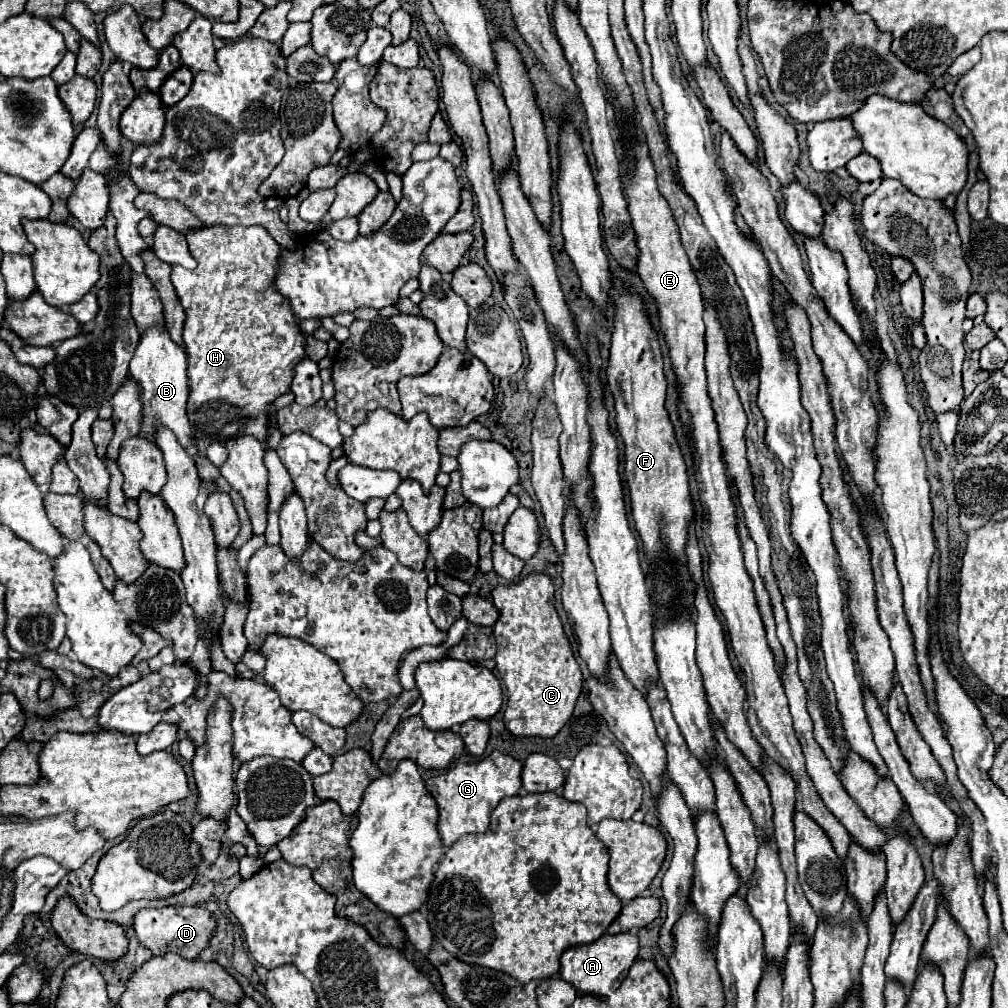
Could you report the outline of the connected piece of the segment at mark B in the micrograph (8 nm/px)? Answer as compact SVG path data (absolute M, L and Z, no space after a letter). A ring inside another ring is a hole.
M157 324L149 330L145 330L139 338L139 344L135 348L135 356L131 360L131 366L129 366L129 374L141 384L143 388L143 426L141 426L141 436L145 438L153 438L153 430L155 430L155 424L163 424L167 428L171 428L177 436L177 440L185 446L185 450L191 454L191 458L197 454L197 448L191 440L191 426L189 426L189 420L187 420L187 412L185 412L185 406L187 406L187 394L189 394L189 388L187 388L187 356L185 356L185 350L171 342L169 338L169 330L165 324Z

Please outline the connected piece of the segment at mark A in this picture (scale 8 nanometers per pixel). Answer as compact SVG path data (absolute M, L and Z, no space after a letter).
M603 934L601 938L597 938L595 942L589 942L589 944L577 944L577 946L571 946L563 952L561 956L561 970L559 970L559 976L573 984L577 990L585 992L585 994L595 994L595 996L607 996L615 982L623 980L633 964L633 960L637 958L637 936L635 934L617 934L617 936L611 936L611 934Z

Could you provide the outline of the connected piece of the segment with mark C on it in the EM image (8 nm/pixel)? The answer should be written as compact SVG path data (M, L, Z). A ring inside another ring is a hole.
M529 574L521 582L515 582L509 586L495 586L491 596L493 596L493 604L499 610L499 620L493 626L493 634L497 642L495 662L497 662L499 676L507 688L507 708L505 708L503 722L507 730L515 736L551 738L571 718L583 684L579 664L573 656L571 644L563 632L563 624L555 610L553 582L547 574Z

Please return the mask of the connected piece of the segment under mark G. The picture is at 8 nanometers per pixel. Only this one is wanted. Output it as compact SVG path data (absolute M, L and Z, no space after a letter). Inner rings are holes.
M495 750L487 758L481 758L471 764L469 762L457 764L437 776L427 778L425 786L439 806L437 830L441 834L443 846L451 846L455 840L459 840L465 834L485 832L489 826L489 816L499 804L499 800L519 794L521 768L523 768L521 762Z

